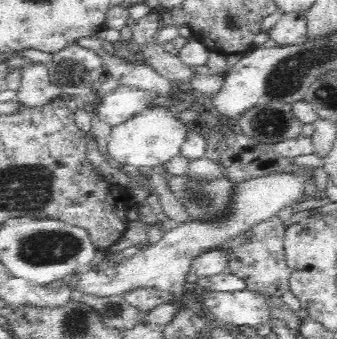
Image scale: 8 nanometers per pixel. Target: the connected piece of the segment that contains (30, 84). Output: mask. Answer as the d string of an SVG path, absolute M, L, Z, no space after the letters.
M37 63L35 67L24 67L22 84L16 95L23 107L35 109L51 101L55 101L61 94L55 89L46 70L46 65Z

